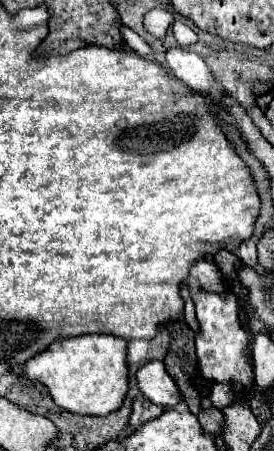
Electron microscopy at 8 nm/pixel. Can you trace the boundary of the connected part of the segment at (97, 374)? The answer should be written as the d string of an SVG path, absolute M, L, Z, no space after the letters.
M85 334L75 338L55 340L45 352L29 358L25 378L31 384L43 384L53 402L75 414L105 416L117 410L127 394L127 340L109 334Z

